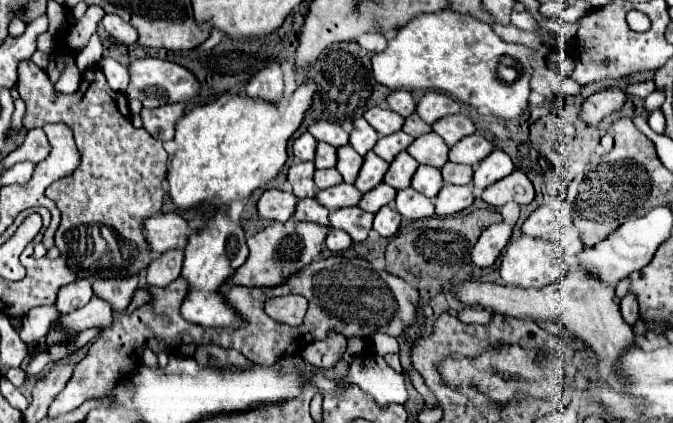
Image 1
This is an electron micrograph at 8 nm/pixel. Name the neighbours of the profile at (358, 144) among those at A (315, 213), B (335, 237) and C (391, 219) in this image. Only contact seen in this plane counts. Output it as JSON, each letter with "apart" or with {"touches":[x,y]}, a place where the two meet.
{"A":"apart","B":"apart","C":"apart"}

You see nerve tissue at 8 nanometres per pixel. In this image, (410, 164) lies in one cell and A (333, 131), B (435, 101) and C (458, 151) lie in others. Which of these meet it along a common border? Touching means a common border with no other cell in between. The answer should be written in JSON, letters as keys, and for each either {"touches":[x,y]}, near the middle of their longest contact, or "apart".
{"A":"apart","B":"apart","C":"apart"}

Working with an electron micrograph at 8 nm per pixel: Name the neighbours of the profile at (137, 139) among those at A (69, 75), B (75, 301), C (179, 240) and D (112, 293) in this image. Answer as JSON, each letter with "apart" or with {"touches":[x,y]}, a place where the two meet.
{"A":{"touches":[71,92]},"B":{"touches":[84,278]},"C":{"touches":[145,232]},"D":{"touches":[117,279]}}

